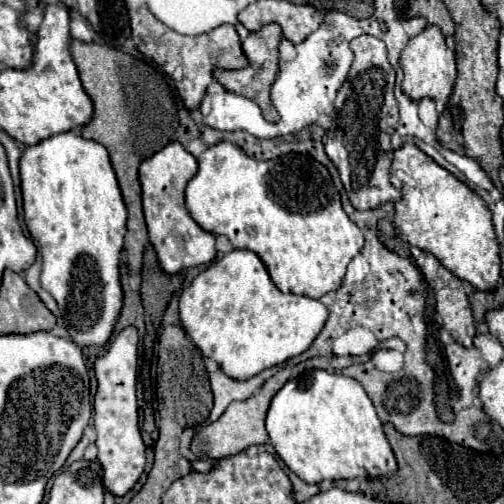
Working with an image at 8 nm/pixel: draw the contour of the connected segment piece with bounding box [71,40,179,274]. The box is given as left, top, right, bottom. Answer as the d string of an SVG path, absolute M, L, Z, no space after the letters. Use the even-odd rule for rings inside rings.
M79 40L71 42L71 54L77 64L83 88L91 96L95 104L93 118L87 126L83 126L81 134L87 140L97 140L103 144L111 156L111 164L115 168L121 194L129 212L127 222L127 236L125 236L125 252L127 252L127 266L131 274L141 272L141 260L143 260L143 248L149 240L143 208L141 208L141 184L139 184L139 164L165 148L179 126L177 120L177 108L173 102L173 90L165 76L159 76L159 72L149 66L147 62L137 62L137 58L109 46L99 44L83 44ZM129 74L141 74L141 76L129 76ZM153 74L153 76L143 76ZM157 74L157 76L155 76Z

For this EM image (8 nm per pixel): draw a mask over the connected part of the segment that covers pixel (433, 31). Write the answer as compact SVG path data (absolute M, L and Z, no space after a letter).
M427 26L421 34L417 34L415 38L409 38L407 46L401 52L399 64L405 72L405 80L401 84L403 92L413 100L425 98L425 96L433 98L437 104L437 110L441 112L449 100L453 82L455 82L455 52L447 48L441 28Z

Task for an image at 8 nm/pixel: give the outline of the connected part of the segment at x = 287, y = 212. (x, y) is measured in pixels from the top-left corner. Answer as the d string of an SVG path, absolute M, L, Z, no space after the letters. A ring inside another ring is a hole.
M225 140L201 152L197 162L199 170L187 184L185 202L189 214L203 230L223 234L231 240L231 244L235 244L235 248L255 252L265 262L271 280L281 292L321 298L341 286L347 264L363 248L363 232L343 212L339 192L321 162L309 154L285 154L265 162L253 160L241 152L241 148Z

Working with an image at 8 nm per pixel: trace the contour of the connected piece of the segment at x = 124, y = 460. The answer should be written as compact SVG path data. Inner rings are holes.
M127 326L111 340L107 352L97 358L97 394L95 394L95 430L97 430L97 460L103 466L103 486L115 496L125 496L145 470L145 442L139 430L137 412L137 346L139 334L135 326Z

